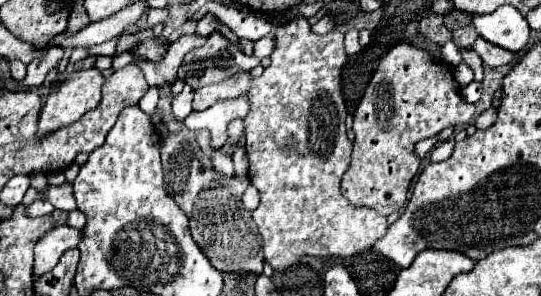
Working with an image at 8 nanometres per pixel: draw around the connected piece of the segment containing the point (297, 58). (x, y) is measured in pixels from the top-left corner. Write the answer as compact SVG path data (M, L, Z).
M298 17L282 27L276 29L276 49L272 53L272 63L270 67L264 69L264 73L260 77L250 77L248 71L239 71L234 75L220 83L208 85L208 87L200 87L194 91L194 111L204 111L208 107L212 107L218 100L231 99L231 96L246 95L250 99L250 111L244 119L246 125L246 153L250 159L250 183L260 191L260 205L258 209L252 213L256 227L264 239L264 257L266 261L272 265L272 269L276 271L284 271L286 267L294 265L300 261L300 257L304 255L314 255L314 257L350 257L356 253L362 253L366 249L370 249L386 231L388 231L388 221L384 215L376 213L374 209L368 207L356 207L352 205L342 193L340 193L340 179L344 175L344 171L350 165L350 153L352 153L352 143L346 137L346 127L344 127L344 119L346 119L346 103L344 103L344 95L342 95L342 85L340 85L340 75L342 75L342 67L346 63L346 51L344 51L344 33L332 29L326 35L316 35L312 33L308 21L304 17Z

